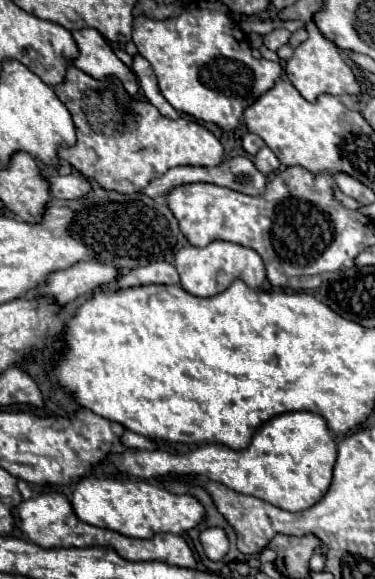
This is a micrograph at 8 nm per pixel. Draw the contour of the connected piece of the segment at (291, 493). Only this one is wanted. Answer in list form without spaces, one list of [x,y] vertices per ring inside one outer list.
[[[286,412],[280,416],[274,416],[268,420],[252,438],[252,446],[246,450],[230,450],[222,444],[208,444],[202,448],[196,448],[188,454],[170,454],[164,450],[132,450],[124,452],[120,456],[110,456],[110,462],[104,466],[96,468],[96,474],[116,474],[124,472],[134,478],[154,478],[154,476],[166,476],[166,474],[198,474],[208,480],[216,480],[226,484],[228,488],[240,492],[240,494],[250,494],[260,500],[270,502],[272,506],[278,506],[288,512],[300,512],[310,506],[314,506],[328,490],[332,482],[332,468],[336,462],[336,442],[332,438],[332,432],[326,426],[326,420],[318,414],[312,412]]]

